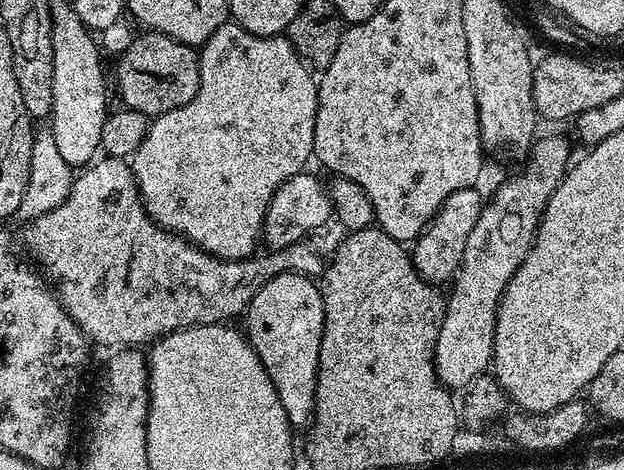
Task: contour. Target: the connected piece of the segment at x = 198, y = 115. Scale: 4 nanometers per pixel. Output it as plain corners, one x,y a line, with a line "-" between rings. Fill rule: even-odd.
229,24
216,33
216,39
209,42
202,54
204,64
204,80
198,97
190,100
190,104
182,104
182,108
165,110
159,115
156,130
149,136
149,140
138,152
138,167
140,177
145,187
150,191
151,197
157,203
161,202
180,226
185,230
203,239
209,246
219,251
236,252
239,246
249,245
254,234
254,227
263,204
268,199
268,194
278,185
287,174
293,173
296,166
304,158
308,146
313,145
316,133
314,132
314,120
316,119
316,91
317,83
313,75
305,70
303,63
296,58
292,45
283,37
270,34
255,34
239,24

